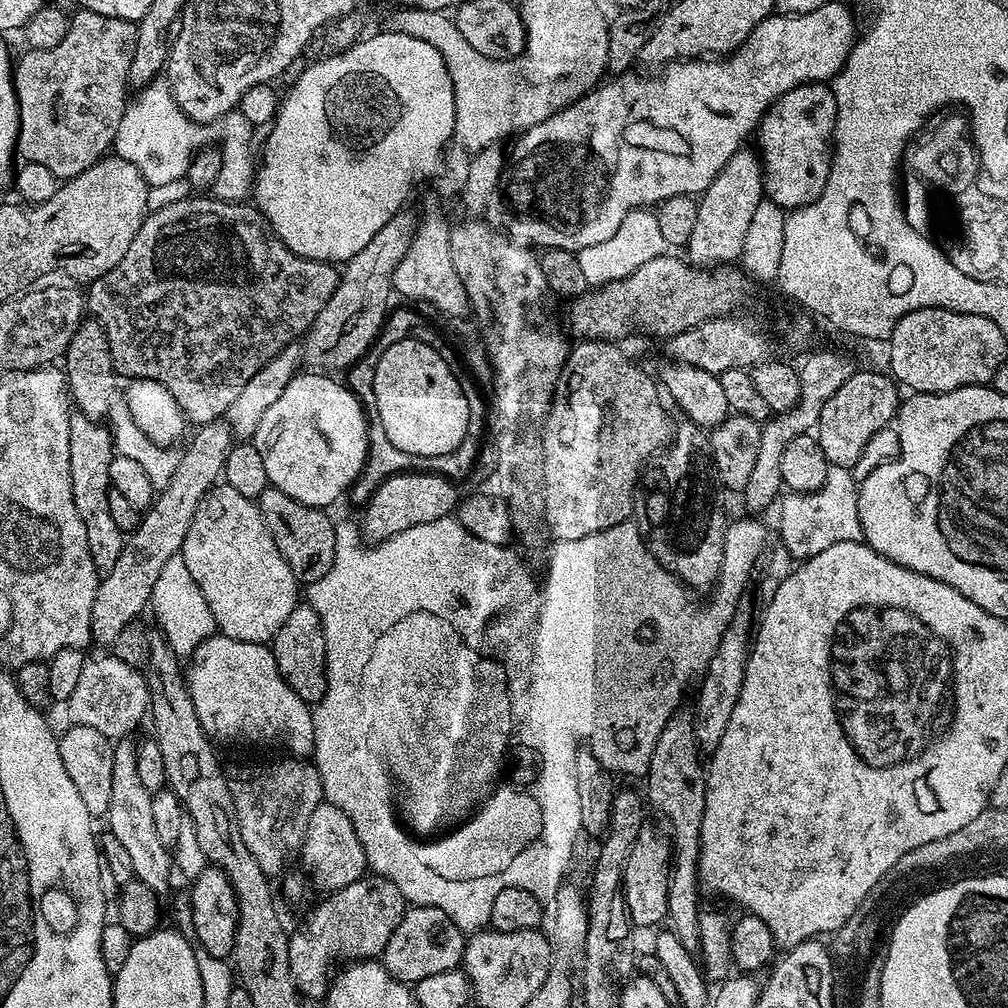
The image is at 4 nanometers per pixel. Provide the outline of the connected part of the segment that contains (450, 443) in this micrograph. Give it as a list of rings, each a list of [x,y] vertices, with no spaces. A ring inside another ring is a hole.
[[[409,338],[402,342],[394,342],[382,358],[378,358],[378,366],[374,370],[374,394],[378,418],[382,418],[382,430],[386,430],[386,438],[398,446],[398,450],[406,450],[406,454],[433,456],[434,454],[450,454],[462,438],[466,438],[466,426],[470,418],[468,394],[462,390],[460,376],[452,369],[453,365],[442,358],[442,354],[431,343]]]

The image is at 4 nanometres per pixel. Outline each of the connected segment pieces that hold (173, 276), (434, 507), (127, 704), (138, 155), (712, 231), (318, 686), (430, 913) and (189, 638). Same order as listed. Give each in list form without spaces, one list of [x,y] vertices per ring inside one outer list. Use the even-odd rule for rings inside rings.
[[[208,194],[200,195],[204,196],[193,195],[178,202],[170,202],[170,206],[162,206],[156,212],[148,212],[122,260],[106,275],[93,280],[86,292],[87,311],[91,319],[99,320],[106,330],[106,342],[110,342],[110,354],[117,373],[121,377],[158,380],[162,386],[166,386],[166,390],[170,390],[174,402],[182,410],[185,421],[192,423],[193,420],[193,425],[196,426],[221,419],[227,413],[230,402],[234,402],[234,398],[242,394],[246,382],[250,382],[250,378],[254,378],[254,374],[258,374],[258,370],[268,365],[286,345],[307,333],[314,318],[318,318],[322,306],[330,302],[340,281],[340,272],[332,269],[335,267],[331,263],[295,256],[269,231],[260,209],[251,203],[222,200],[211,195],[208,197]]]
[[[399,472],[397,476],[386,478],[378,490],[363,505],[364,524],[362,536],[368,542],[383,542],[394,538],[410,526],[422,526],[443,516],[452,516],[458,507],[457,485],[444,476],[429,472]]]
[[[114,654],[100,656],[97,660],[85,659],[82,675],[74,685],[74,694],[66,701],[69,721],[72,724],[90,726],[106,739],[116,742],[127,737],[140,724],[140,719],[150,712],[148,681],[145,673],[138,668],[126,666]]]
[[[152,81],[145,85],[137,96],[137,99],[135,97],[125,105],[112,150],[117,157],[134,164],[149,187],[185,179],[193,157],[198,151],[213,145],[210,143],[215,139],[222,144],[219,149],[220,161],[222,164],[228,164],[228,168],[236,164],[236,152],[240,152],[240,148],[248,144],[248,174],[255,177],[258,158],[254,135],[256,128],[239,109],[232,109],[211,124],[199,124],[189,119],[174,102],[172,89],[165,81]]]
[[[748,146],[741,147],[739,152],[732,155],[730,162],[722,166],[718,178],[714,178],[714,182],[710,182],[710,186],[699,197],[698,226],[694,226],[694,234],[690,234],[690,242],[686,246],[687,259],[709,270],[739,261],[750,218],[754,218],[754,210],[758,210],[763,199],[764,166],[753,149],[751,152]]]
[[[307,602],[297,603],[294,610],[290,610],[290,618],[282,622],[278,634],[270,642],[270,649],[277,662],[281,677],[294,693],[302,698],[309,706],[320,703],[326,694],[326,638],[322,630],[322,622],[318,614]]]
[[[412,906],[405,911],[394,934],[390,934],[382,963],[387,972],[401,984],[415,986],[422,978],[430,978],[430,974],[442,974],[442,970],[460,968],[465,943],[465,932],[454,926],[454,922],[450,922],[442,910]]]
[[[183,562],[168,563],[161,572],[150,603],[150,612],[156,615],[162,638],[176,655],[188,658],[195,648],[217,631],[214,614],[210,614],[210,606],[206,606],[206,598],[202,598],[202,590],[198,590],[198,582],[190,578]]]

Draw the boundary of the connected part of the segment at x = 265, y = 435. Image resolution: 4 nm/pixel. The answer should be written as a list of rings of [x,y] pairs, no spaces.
[[[308,370],[297,374],[282,390],[282,395],[262,414],[258,430],[252,435],[258,455],[266,465],[266,478],[269,485],[282,494],[290,494],[306,506],[327,509],[328,504],[343,497],[364,469],[364,459],[368,457],[368,421],[364,419],[364,408],[360,399],[343,383],[331,380],[331,375]]]

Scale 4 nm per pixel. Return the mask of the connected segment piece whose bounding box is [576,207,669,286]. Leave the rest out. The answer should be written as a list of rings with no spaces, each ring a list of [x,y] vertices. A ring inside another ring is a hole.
[[[642,207],[628,212],[626,218],[622,218],[622,226],[618,226],[618,230],[614,230],[614,235],[606,238],[606,242],[583,248],[576,253],[576,257],[588,285],[599,286],[634,274],[638,266],[646,266],[646,262],[665,255],[668,251],[668,243],[658,227],[655,211]]]

